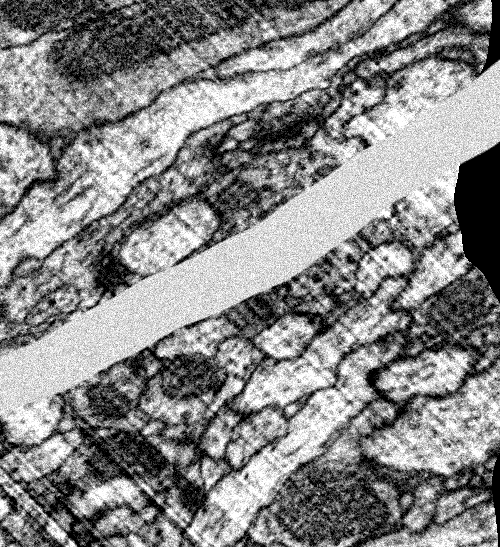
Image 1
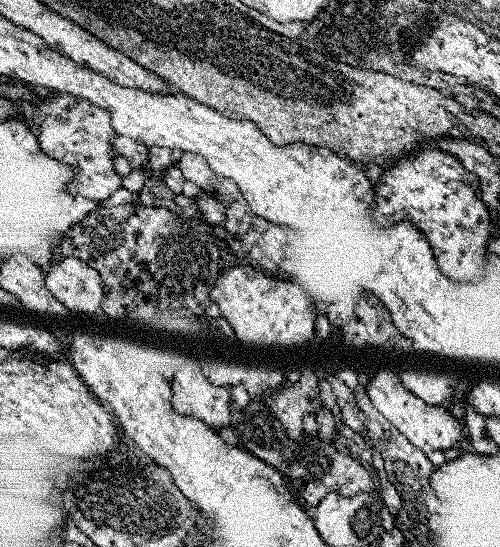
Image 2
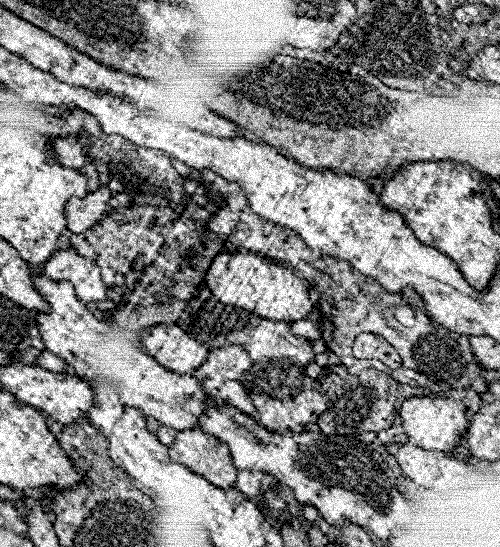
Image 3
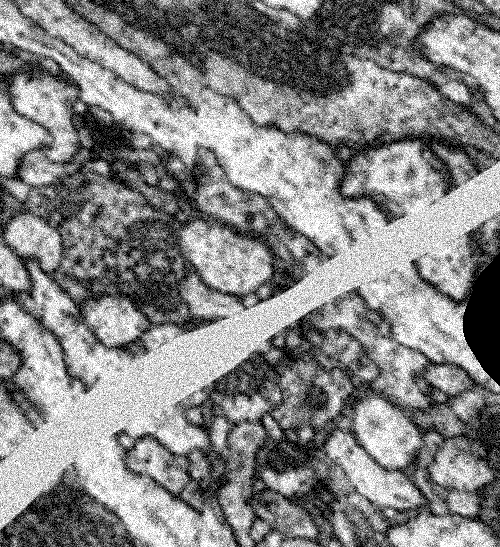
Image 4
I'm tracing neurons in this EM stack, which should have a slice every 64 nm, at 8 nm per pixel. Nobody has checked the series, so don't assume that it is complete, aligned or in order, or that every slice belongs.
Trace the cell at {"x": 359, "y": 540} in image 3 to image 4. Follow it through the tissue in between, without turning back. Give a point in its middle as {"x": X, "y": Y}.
{"x": 285, "y": 516}

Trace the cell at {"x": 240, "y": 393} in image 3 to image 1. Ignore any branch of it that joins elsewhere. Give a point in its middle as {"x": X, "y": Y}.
{"x": 231, "y": 387}

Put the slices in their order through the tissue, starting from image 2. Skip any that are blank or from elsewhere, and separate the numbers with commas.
2, 4, 1, 3

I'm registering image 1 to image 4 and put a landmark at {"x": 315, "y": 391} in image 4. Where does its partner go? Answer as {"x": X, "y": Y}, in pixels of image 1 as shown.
{"x": 107, "y": 393}

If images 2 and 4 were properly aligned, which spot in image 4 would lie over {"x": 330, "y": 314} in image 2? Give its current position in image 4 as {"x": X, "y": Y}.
{"x": 291, "y": 272}

